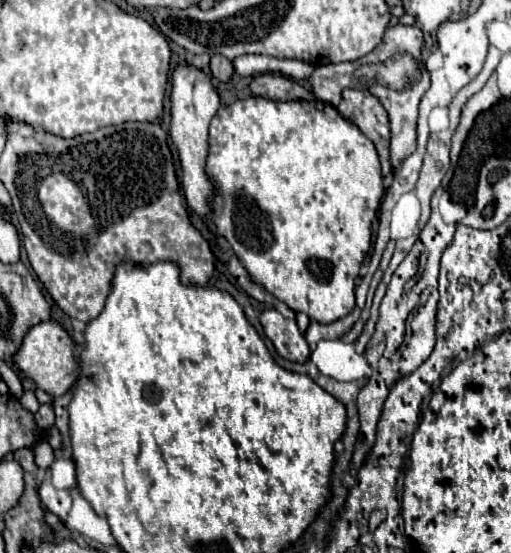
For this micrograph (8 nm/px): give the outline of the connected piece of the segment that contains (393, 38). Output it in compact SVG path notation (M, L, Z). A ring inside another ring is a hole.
M395 25L395 27L387 29L381 43L373 51L373 61L379 61L379 59L383 61L397 53L409 53L417 61L421 61L421 45L423 45L423 33L419 27Z

